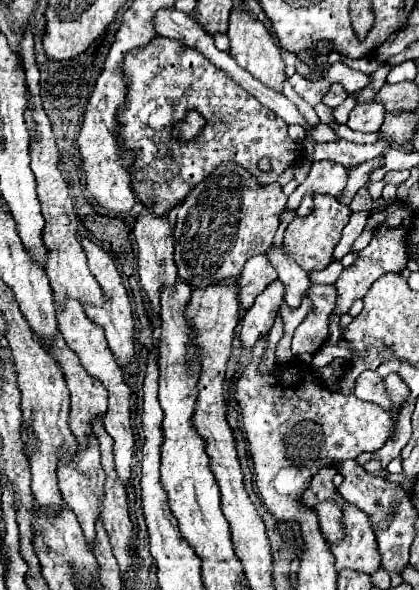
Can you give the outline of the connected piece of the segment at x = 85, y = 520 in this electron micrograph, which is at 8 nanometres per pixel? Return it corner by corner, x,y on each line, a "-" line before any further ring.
94,439
86,451
78,451
74,455
72,463
62,463
58,469
58,481
60,481
60,491
64,495
64,503
78,517
78,523
84,531
88,545
94,545
94,541
96,541
96,523
100,519
100,505
104,501
104,477
106,477
106,473
100,465
98,441
94,441

